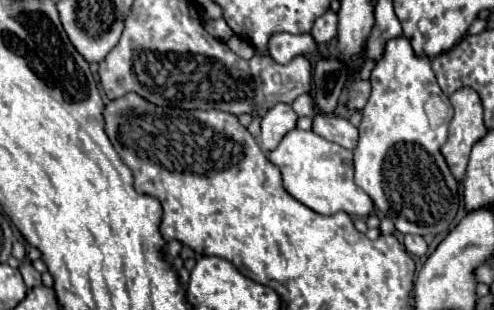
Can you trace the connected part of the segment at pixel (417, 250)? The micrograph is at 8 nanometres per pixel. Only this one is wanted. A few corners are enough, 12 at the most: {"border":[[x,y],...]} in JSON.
{"border":[[404,236],[404,246],[414,256],[424,256],[428,244],[422,236]]}

